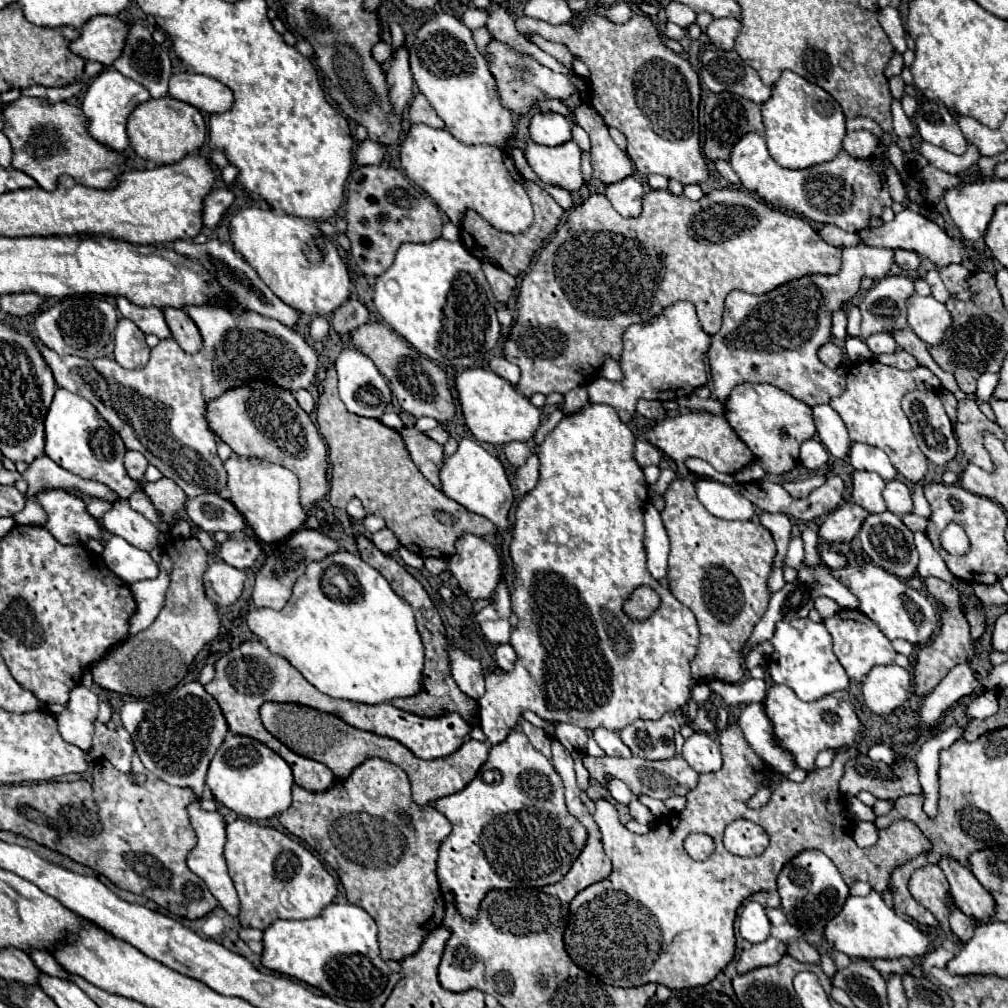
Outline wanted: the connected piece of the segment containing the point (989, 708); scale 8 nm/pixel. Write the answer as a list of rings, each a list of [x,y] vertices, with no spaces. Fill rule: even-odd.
[[[987,690],[985,694],[979,694],[971,700],[971,704],[965,708],[965,716],[973,720],[985,720],[997,712],[997,694]]]

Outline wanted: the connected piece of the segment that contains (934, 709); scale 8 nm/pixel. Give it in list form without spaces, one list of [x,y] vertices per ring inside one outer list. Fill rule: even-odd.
[[[971,660],[957,664],[949,670],[949,674],[933,688],[933,692],[925,698],[919,710],[919,728],[925,726],[929,732],[937,728],[939,718],[943,712],[953,706],[959,698],[971,696],[977,688],[981,688],[981,682],[975,678],[971,670]]]

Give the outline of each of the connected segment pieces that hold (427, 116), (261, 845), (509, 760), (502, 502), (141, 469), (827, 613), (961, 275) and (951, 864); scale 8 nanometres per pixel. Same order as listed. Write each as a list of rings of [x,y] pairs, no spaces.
[[[419,92],[417,96],[413,96],[411,100],[411,108],[409,108],[409,116],[413,124],[427,124],[431,128],[445,128],[443,120],[437,116],[437,112],[433,110],[433,106],[429,104],[429,100]]]
[[[233,820],[225,830],[225,860],[229,876],[241,898],[237,920],[243,928],[265,930],[277,918],[315,918],[333,902],[337,894],[335,878],[295,838],[249,820]]]
[[[511,732],[501,744],[489,750],[489,758],[479,768],[477,776],[459,792],[435,800],[435,808],[451,822],[453,830],[439,848],[437,878],[441,892],[451,896],[453,906],[467,922],[477,922],[481,900],[491,890],[511,888],[541,888],[559,882],[581,854],[587,830],[573,818],[565,806],[563,782],[551,760],[531,746],[523,732]]]
[[[463,438],[459,442],[459,448],[453,456],[447,456],[443,470],[441,470],[441,480],[443,480],[443,492],[453,498],[455,502],[459,502],[461,506],[465,506],[467,510],[481,514],[485,518],[489,518],[495,526],[497,526],[497,534],[495,534],[495,542],[497,542],[497,550],[501,546],[501,536],[507,532],[507,516],[513,504],[513,488],[505,476],[505,468],[499,462],[497,456],[493,456],[491,452],[487,452],[483,446],[479,446],[475,440]]]
[[[127,450],[125,454],[125,470],[127,474],[133,478],[133,480],[143,480],[145,476],[145,468],[147,468],[147,460],[141,452],[133,452],[133,450]]]
[[[819,598],[819,600],[815,600],[815,608],[819,610],[819,614],[821,614],[821,618],[825,620],[825,618],[831,618],[831,616],[835,616],[839,610],[841,610],[841,606],[835,602],[835,600],[831,600],[831,598]]]
[[[949,264],[949,266],[943,267],[939,271],[943,284],[947,286],[947,290],[955,298],[959,298],[959,300],[971,300],[973,298],[973,292],[969,288],[969,278],[973,276],[971,270],[967,270],[961,264]]]
[[[943,856],[937,862],[937,866],[943,870],[943,874],[949,880],[951,894],[957,908],[979,924],[989,922],[995,910],[995,902],[991,894],[977,882],[971,870],[965,864],[957,862],[955,858],[947,858],[947,856]]]

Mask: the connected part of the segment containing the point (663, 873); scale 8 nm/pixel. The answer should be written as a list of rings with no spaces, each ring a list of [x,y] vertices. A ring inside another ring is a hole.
[[[731,724],[727,730],[721,732],[721,754],[723,754],[723,768],[713,774],[699,774],[699,784],[687,794],[687,806],[677,816],[669,816],[663,822],[659,822],[659,826],[645,836],[629,832],[621,824],[619,814],[609,800],[595,802],[593,818],[599,826],[603,848],[613,862],[613,874],[609,874],[601,882],[587,886],[583,892],[579,892],[571,900],[571,914],[569,914],[569,924],[565,928],[563,940],[565,940],[565,950],[569,958],[581,970],[601,976],[603,980],[611,980],[611,986],[623,986],[623,988],[643,986],[647,982],[663,984],[671,990],[683,990],[683,988],[709,984],[735,956],[733,922],[735,922],[737,908],[743,904],[745,898],[749,898],[751,894],[759,890],[773,892],[777,884],[777,876],[781,868],[785,866],[785,862],[789,862],[803,850],[825,852],[833,860],[833,864],[839,868],[847,886],[853,886],[855,882],[863,880],[863,882],[869,882],[877,892],[883,892],[889,888],[889,874],[893,868],[909,862],[917,854],[923,854],[931,848],[931,842],[927,840],[927,836],[911,820],[897,820],[885,830],[879,830],[879,842],[871,848],[859,848],[853,842],[851,838],[853,822],[843,820],[841,816],[841,810],[845,808],[845,804],[843,804],[843,798],[839,796],[837,782],[839,782],[839,776],[843,776],[843,764],[851,756],[857,756],[857,750],[837,752],[829,768],[819,768],[819,770],[809,772],[807,780],[803,782],[793,782],[793,780],[775,782],[775,776],[780,773],[765,766],[763,760],[759,760],[759,756],[751,752],[751,746],[743,740],[743,732],[737,724]],[[761,782],[772,782],[773,796],[765,808],[749,808],[747,800],[755,794]],[[735,818],[749,818],[767,830],[769,840],[771,840],[771,844],[767,846],[767,852],[755,858],[741,858],[725,850],[721,842],[723,830]],[[693,832],[707,834],[715,842],[715,852],[703,862],[693,860],[683,848],[683,840]],[[657,928],[661,930],[661,938],[659,938],[661,946],[659,950],[651,952],[647,946],[647,940]]]

